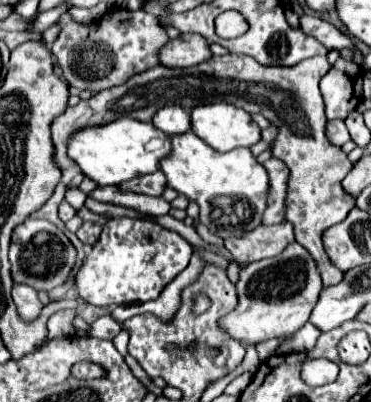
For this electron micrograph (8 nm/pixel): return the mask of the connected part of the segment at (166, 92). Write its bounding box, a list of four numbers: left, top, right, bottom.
[53,53,355,287]

